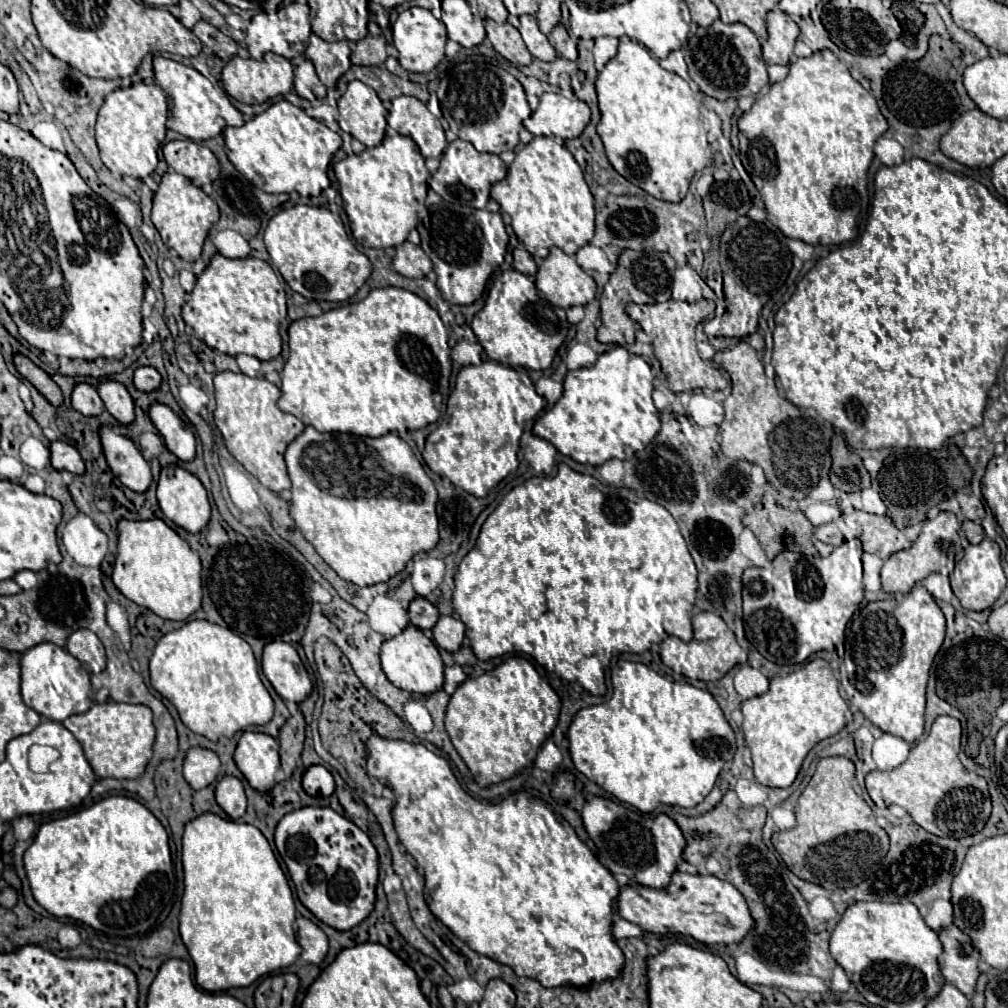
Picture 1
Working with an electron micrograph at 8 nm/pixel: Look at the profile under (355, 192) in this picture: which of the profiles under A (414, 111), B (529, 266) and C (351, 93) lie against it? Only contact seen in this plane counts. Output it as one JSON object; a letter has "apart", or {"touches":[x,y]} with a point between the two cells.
{"A":{"touches":[415,144]},"B":"apart","C":{"touches":[379,143]}}

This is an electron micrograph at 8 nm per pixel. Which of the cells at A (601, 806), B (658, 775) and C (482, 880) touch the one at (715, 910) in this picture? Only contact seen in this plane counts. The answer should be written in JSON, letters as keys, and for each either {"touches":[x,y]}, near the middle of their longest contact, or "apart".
{"A":{"touches":[658,888]},"B":"apart","C":{"touches":[615,899]}}

